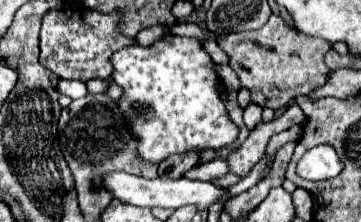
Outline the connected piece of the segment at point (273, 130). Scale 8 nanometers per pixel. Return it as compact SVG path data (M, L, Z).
M291 103L291 107L285 109L283 115L271 119L271 121L259 121L251 131L249 137L227 157L229 171L237 177L247 177L249 171L263 159L265 147L269 139L293 125L301 125L305 121L305 113L297 103Z

